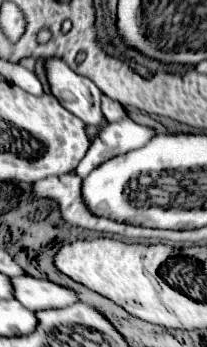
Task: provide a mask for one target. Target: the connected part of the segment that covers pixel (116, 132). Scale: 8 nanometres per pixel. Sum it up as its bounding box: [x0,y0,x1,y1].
[75,116,139,178]

